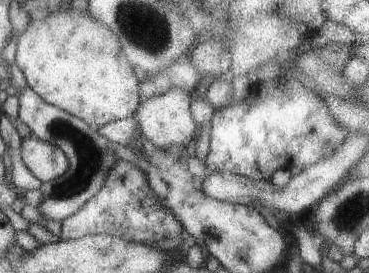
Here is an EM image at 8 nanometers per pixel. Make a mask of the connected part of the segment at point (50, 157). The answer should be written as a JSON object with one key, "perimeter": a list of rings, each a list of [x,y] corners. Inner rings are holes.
{"perimeter":[[[27,137],[21,140],[19,149],[25,167],[39,181],[55,179],[67,171],[67,157],[57,146],[47,145],[35,137]]]}

